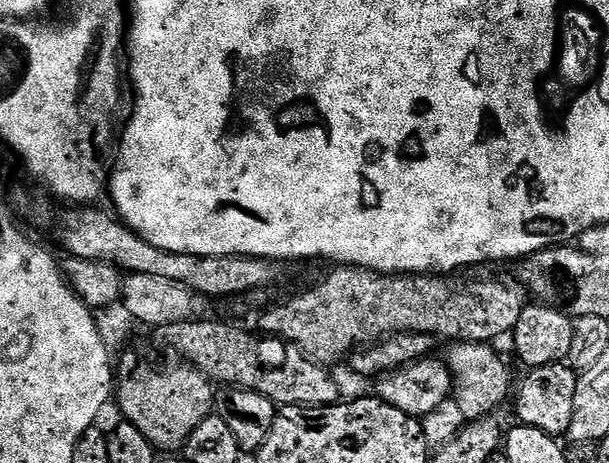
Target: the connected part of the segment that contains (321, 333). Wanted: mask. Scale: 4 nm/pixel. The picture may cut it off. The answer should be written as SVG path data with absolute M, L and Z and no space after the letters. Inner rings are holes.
M336 266L331 270L321 284L306 289L301 296L292 296L285 304L273 303L260 320L262 331L289 340L305 356L325 366L333 366L340 359L341 363L358 346L379 344L396 332L445 336L448 342L496 342L499 336L511 333L526 306L525 293L500 280L389 274L355 266Z

